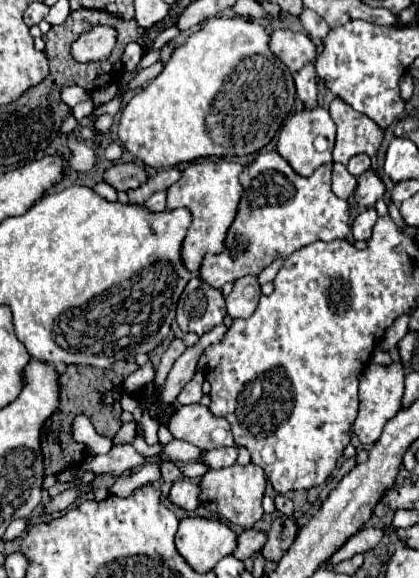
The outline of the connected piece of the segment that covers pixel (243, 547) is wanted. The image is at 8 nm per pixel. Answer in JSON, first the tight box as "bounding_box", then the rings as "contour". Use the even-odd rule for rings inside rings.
{"bounding_box":[233,528,267,560],"contour":[[[247,528],[247,530],[243,530],[243,534],[239,536],[239,544],[237,544],[237,550],[235,550],[233,554],[235,554],[239,560],[251,558],[253,554],[257,554],[257,552],[265,546],[265,540],[267,540],[267,532],[255,530],[255,528]]]}

